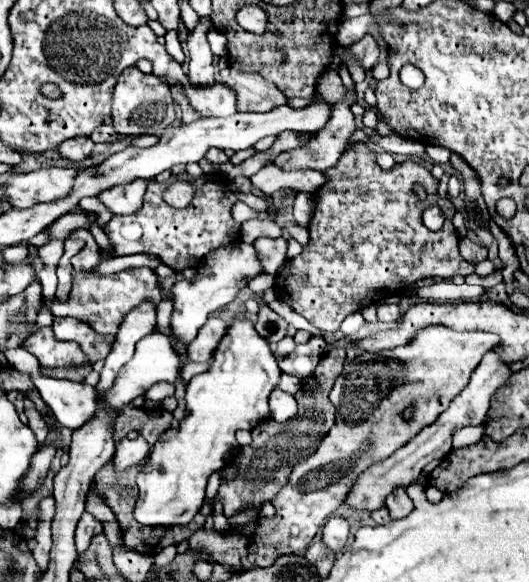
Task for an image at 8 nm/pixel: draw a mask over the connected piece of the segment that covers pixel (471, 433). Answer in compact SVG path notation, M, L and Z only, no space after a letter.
M486 425L467 426L459 429L452 437L452 449L477 443L482 439Z

